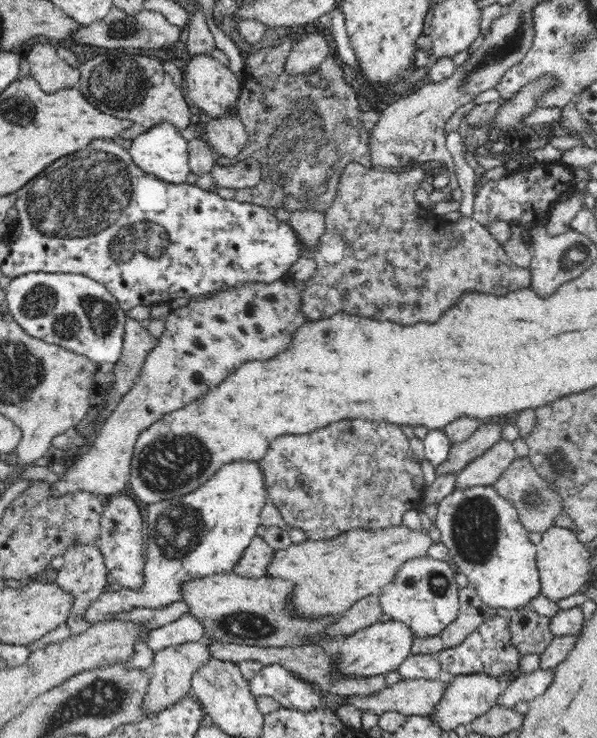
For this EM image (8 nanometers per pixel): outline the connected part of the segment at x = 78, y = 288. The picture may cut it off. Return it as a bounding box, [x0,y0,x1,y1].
[7,273,125,365]

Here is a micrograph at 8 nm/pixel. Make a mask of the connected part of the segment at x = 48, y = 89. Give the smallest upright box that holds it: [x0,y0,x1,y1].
[25,39,79,94]

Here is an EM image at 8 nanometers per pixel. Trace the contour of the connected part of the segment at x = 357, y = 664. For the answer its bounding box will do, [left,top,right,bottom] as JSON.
[335,620,415,676]

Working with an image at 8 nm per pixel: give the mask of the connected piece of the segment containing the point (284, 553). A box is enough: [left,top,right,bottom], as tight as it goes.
[266,525,432,619]

